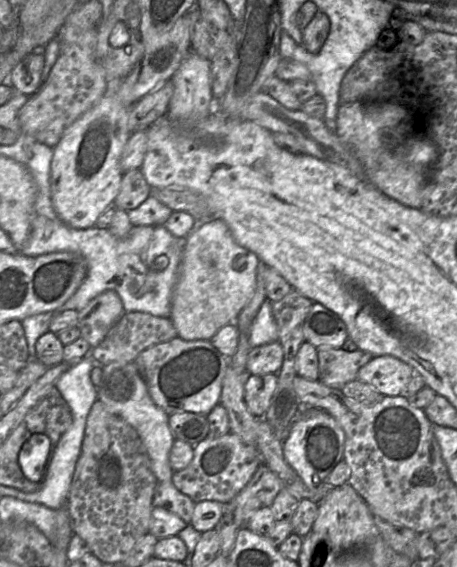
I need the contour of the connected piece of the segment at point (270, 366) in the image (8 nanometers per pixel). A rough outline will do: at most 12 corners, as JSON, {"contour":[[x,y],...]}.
{"contour":[[278,341],[252,348],[247,375],[277,374],[284,352]]}

